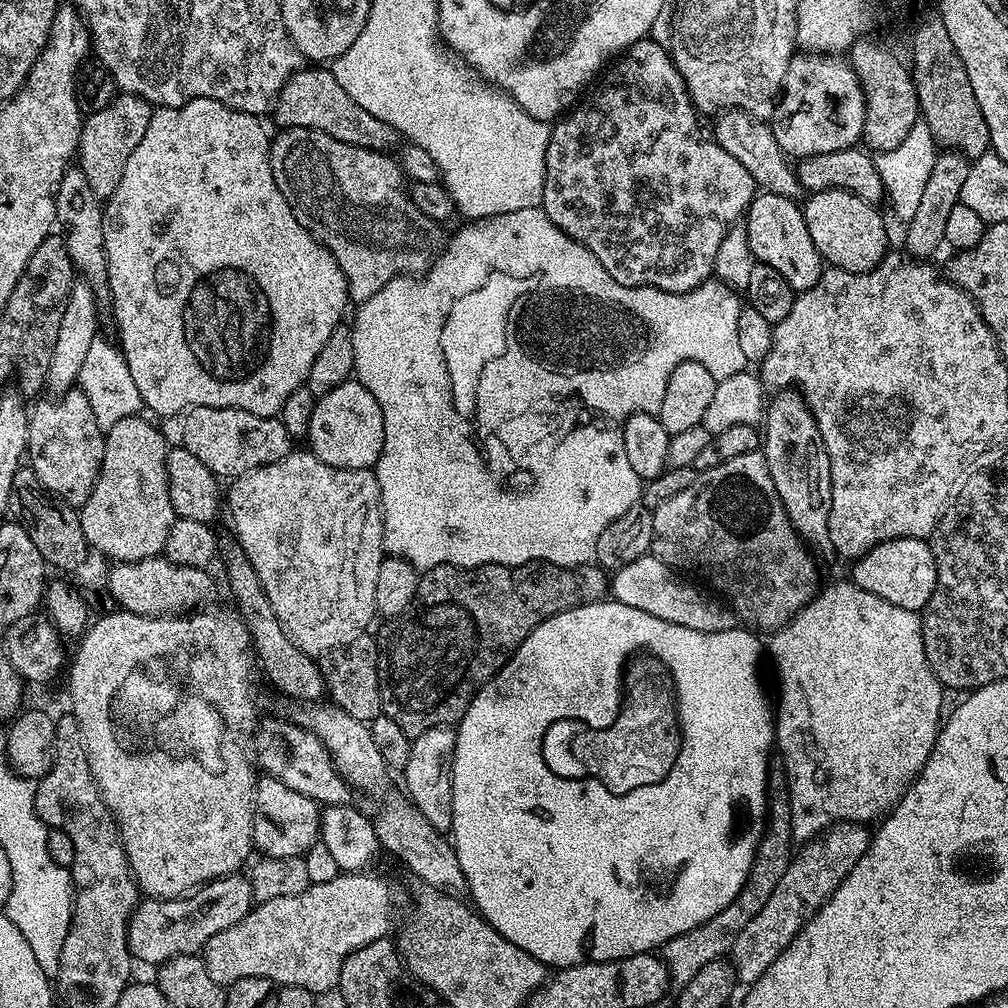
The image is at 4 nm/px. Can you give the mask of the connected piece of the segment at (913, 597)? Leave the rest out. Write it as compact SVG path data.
M927 539L882 542L855 561L851 568L852 583L862 586L862 590L870 590L870 594L878 594L878 598L886 598L886 602L894 602L894 606L902 606L902 610L920 612L930 602L930 594L934 594L936 559Z

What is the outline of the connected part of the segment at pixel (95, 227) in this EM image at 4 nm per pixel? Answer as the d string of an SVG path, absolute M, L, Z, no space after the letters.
M70 166L66 174L62 174L56 195L56 224L64 227L62 235L70 254L70 262L73 269L83 274L92 285L97 305L111 305L112 291L108 285L108 255L104 237L104 204L101 197L94 194L90 182L86 182L86 174L82 174L79 166Z

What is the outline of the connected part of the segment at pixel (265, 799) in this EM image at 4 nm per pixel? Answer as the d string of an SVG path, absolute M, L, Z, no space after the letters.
M261 775L257 779L254 811L252 842L257 853L274 858L304 856L318 840L321 805L306 794L298 794L298 790L290 790L290 786L286 786L286 782L278 782L278 778Z

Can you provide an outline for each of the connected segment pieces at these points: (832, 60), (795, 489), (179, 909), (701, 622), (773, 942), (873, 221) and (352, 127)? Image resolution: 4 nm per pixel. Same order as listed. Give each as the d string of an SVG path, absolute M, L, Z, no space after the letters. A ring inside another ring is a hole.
M796 54L788 63L784 86L770 120L770 131L778 146L784 151L784 155L789 158L834 154L834 150L855 148L861 143L865 118L866 102L860 78L847 59L836 54Z
M780 390L771 397L762 424L762 451L768 463L774 490L782 498L782 506L797 528L801 539L827 549L828 519L832 501L830 462L818 430L818 422L808 408L808 402L796 390Z
M244 874L223 876L221 880L201 884L198 890L189 892L187 896L176 896L172 900L144 898L132 911L128 923L128 948L137 961L190 956L204 949L214 934L246 918L252 907L252 882Z
M649 554L630 562L630 566L622 566L611 573L610 596L620 604L634 606L634 610L646 610L646 614L654 614L654 618L662 618L678 626L690 626L690 630L717 632L737 627L736 613L723 600L709 594L703 587L687 582L692 583L677 575L657 556Z
M841 822L820 833L815 840L807 841L804 848L793 855L790 866L786 866L786 874L782 874L778 886L774 886L774 894L766 901L766 906L750 918L746 930L738 934L732 944L730 963L736 970L737 981L741 985L750 986L773 964L790 946L792 939L804 929L807 920L818 911L825 902L838 890L838 886L854 870L858 858L868 852L870 832L863 823Z
M831 188L825 192L814 192L803 201L806 230L810 230L810 239L818 250L825 265L841 268L847 272L869 272L878 266L880 259L889 251L888 232L884 229L884 220L880 217L880 208L874 204L867 204L862 198L850 194L847 190Z
M304 66L299 72L294 73L276 97L270 116L271 119L276 119L277 129L318 130L322 134L330 134L330 138L338 138L338 142L355 148L392 150L388 148L395 149L402 140L394 126L386 126L382 118L374 118L374 114L362 110L362 106L358 106L358 102L354 102L354 98L350 98L350 94L346 94L342 86L338 86L338 78L334 78L331 70L324 66Z

